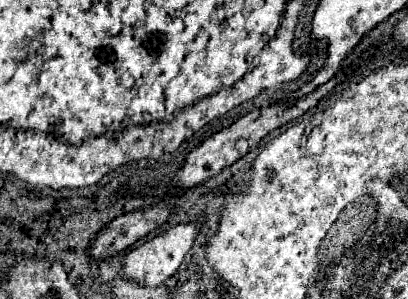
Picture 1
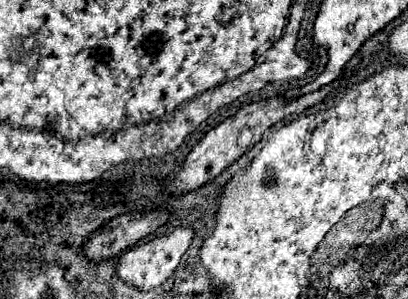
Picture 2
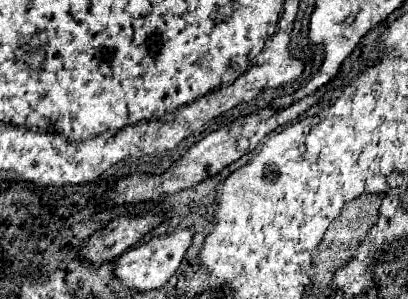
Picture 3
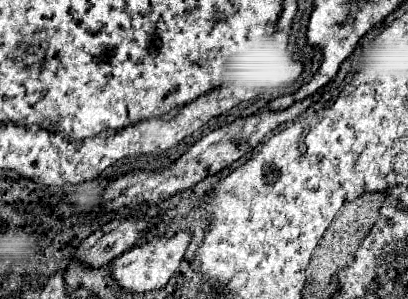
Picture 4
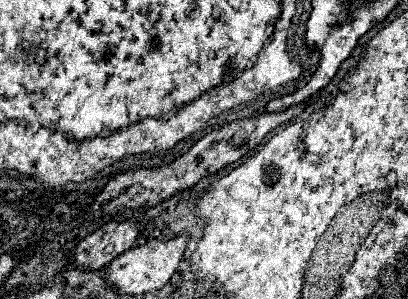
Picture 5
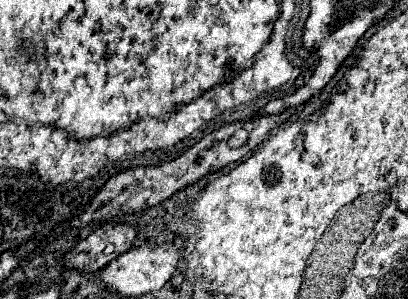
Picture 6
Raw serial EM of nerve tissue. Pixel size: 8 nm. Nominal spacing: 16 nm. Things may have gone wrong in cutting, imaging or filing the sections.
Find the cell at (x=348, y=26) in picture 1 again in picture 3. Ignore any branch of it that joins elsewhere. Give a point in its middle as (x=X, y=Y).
(x=344, y=13)

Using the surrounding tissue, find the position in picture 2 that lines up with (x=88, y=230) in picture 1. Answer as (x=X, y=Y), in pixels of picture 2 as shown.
(x=86, y=228)

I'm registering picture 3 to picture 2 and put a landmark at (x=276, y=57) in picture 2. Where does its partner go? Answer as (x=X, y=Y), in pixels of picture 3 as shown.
(x=269, y=59)

